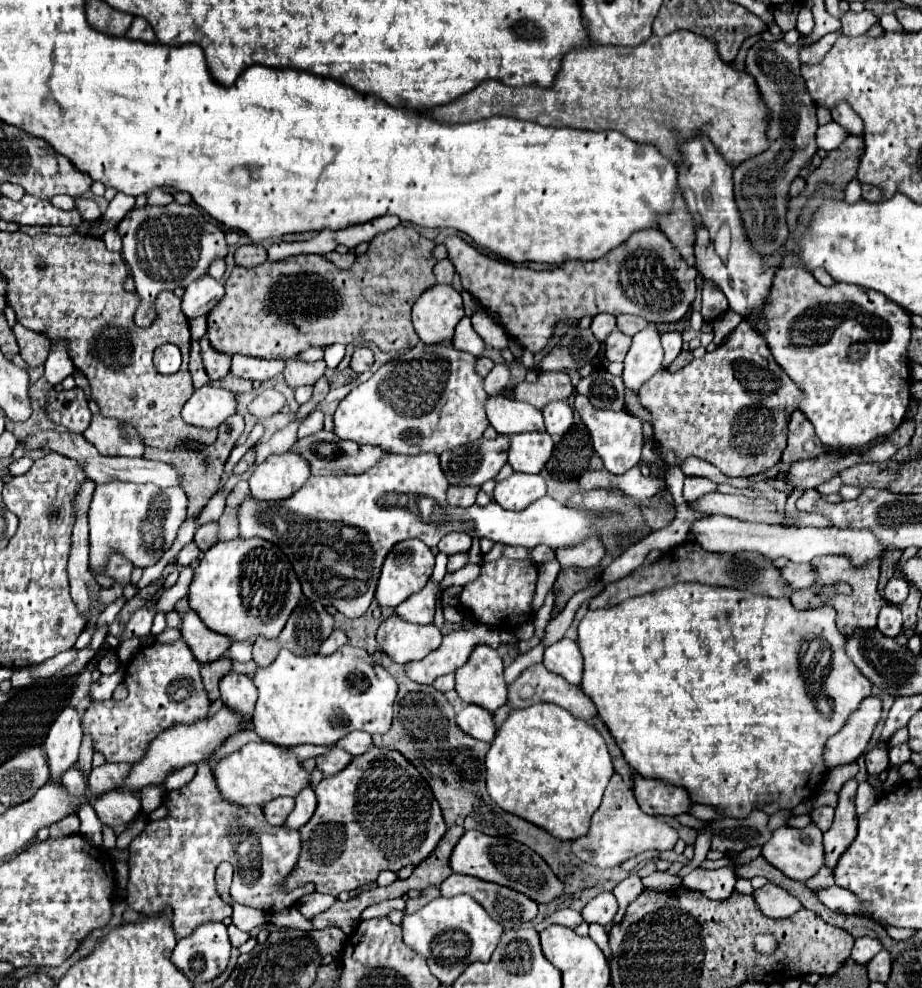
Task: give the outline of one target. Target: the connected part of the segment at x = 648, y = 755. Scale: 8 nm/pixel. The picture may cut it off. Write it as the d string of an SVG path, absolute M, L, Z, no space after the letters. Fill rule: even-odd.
M677 583L673 587L659 589L649 595L639 595L627 599L609 609L587 611L579 623L579 649L583 653L583 683L581 689L595 703L599 717L611 731L615 743L623 751L625 761L639 775L649 779L661 779L675 787L687 789L693 803L711 805L715 811L727 817L747 817L751 811L759 809L773 815L781 809L795 809L805 797L815 797L823 785L829 767L823 761L823 747L827 739L837 733L847 717L859 707L859 703L873 691L869 679L853 665L845 653L845 637L835 627L835 609L817 607L807 611L797 611L787 597L771 599L763 595L753 595L749 591L719 589L699 583Z

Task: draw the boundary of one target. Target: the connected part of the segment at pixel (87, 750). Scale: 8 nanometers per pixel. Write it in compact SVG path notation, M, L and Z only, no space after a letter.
M85 735L83 743L81 743L81 751L79 751L79 765L81 765L81 769L83 769L85 775L91 773L91 757L93 757L91 739L89 739L89 735Z

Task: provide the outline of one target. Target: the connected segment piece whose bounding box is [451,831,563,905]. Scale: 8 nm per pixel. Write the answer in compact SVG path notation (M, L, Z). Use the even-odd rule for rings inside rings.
M467 831L459 839L451 855L451 869L455 873L473 875L477 879L491 881L515 889L519 893L525 893L529 899L539 901L539 905L555 901L557 897L561 897L561 889L563 889L559 877L549 869L549 865L545 865L543 857L533 853L533 849L529 849L519 841L507 837L491 837L481 831Z

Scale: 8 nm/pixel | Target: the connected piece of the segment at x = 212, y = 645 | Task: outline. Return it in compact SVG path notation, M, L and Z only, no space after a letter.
M189 611L183 615L181 633L183 633L183 641L189 645L193 657L199 663L217 661L217 657L223 657L231 647L231 637L209 631L205 623L197 619L195 611Z

